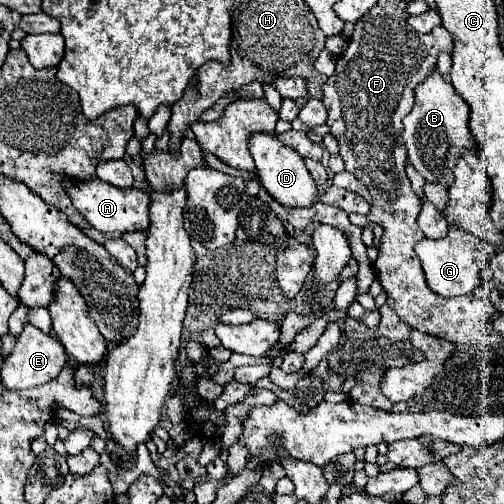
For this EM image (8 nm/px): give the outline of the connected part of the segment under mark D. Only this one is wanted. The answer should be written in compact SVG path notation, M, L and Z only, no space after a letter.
M256 132L248 138L248 150L256 162L260 182L268 190L272 198L276 198L280 204L286 208L296 208L296 206L312 206L318 194L316 182L312 182L312 176L308 174L308 168L304 166L304 160L288 146L284 146L276 134L268 132Z

